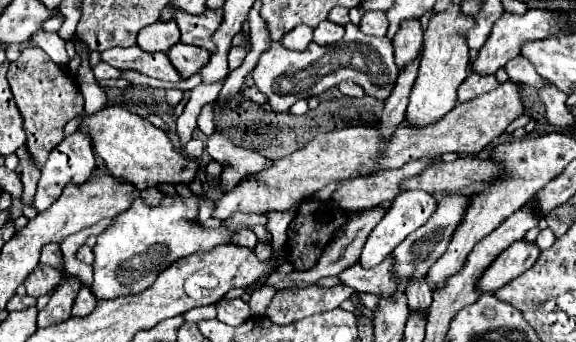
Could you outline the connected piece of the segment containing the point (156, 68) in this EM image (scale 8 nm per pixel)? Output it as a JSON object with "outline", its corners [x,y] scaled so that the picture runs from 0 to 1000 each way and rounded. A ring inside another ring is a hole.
{"outline":[[[240,135],[181,146],[181,152],[174,152],[174,175],[205,205],[233,205],[240,216],[302,240],[302,246],[316,234],[313,216],[306,216],[306,199],[299,193],[299,181],[292,175],[288,158],[281,158],[281,152],[257,158],[257,152],[243,146]]]}

